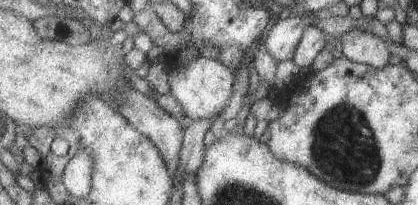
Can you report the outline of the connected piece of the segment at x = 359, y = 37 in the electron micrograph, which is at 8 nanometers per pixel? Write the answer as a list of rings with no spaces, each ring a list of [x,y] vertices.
[[[358,27],[341,36],[341,49],[348,60],[368,64],[372,68],[384,68],[390,60],[388,44],[381,37]]]

